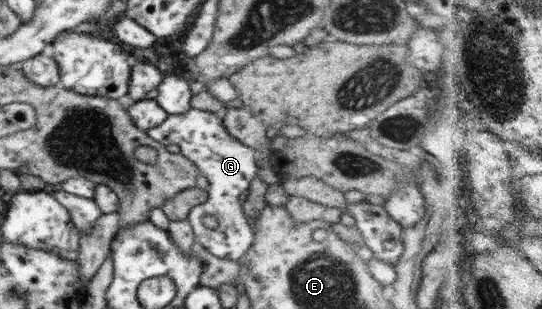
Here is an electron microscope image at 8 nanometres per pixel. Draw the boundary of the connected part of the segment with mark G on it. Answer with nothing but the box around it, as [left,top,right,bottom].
[147,108,259,260]

